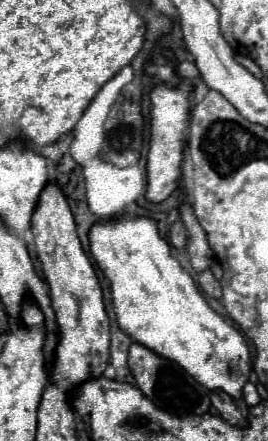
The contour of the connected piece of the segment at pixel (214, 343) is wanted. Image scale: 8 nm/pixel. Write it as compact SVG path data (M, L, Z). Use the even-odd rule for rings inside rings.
M139 216L97 222L89 230L89 244L91 256L111 282L113 308L119 328L127 332L135 342L147 346L149 350L155 350L159 356L175 360L207 390L219 388L233 398L241 398L243 386L248 382L251 372L251 354L247 340L231 321L207 304L204 295L197 290L197 283L193 282L195 278L190 276L187 268L177 262L177 258L171 254L169 244L161 238L155 220Z

